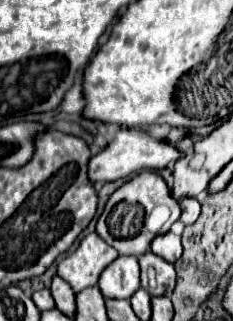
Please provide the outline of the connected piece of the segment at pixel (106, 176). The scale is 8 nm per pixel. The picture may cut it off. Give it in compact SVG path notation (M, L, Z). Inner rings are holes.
M122 128L114 140L96 156L90 158L88 176L92 182L110 182L118 178L130 178L140 174L142 170L162 170L170 164L174 164L178 158L182 158L184 152L180 152L176 146L172 146L166 138L154 138L144 130L126 130Z

